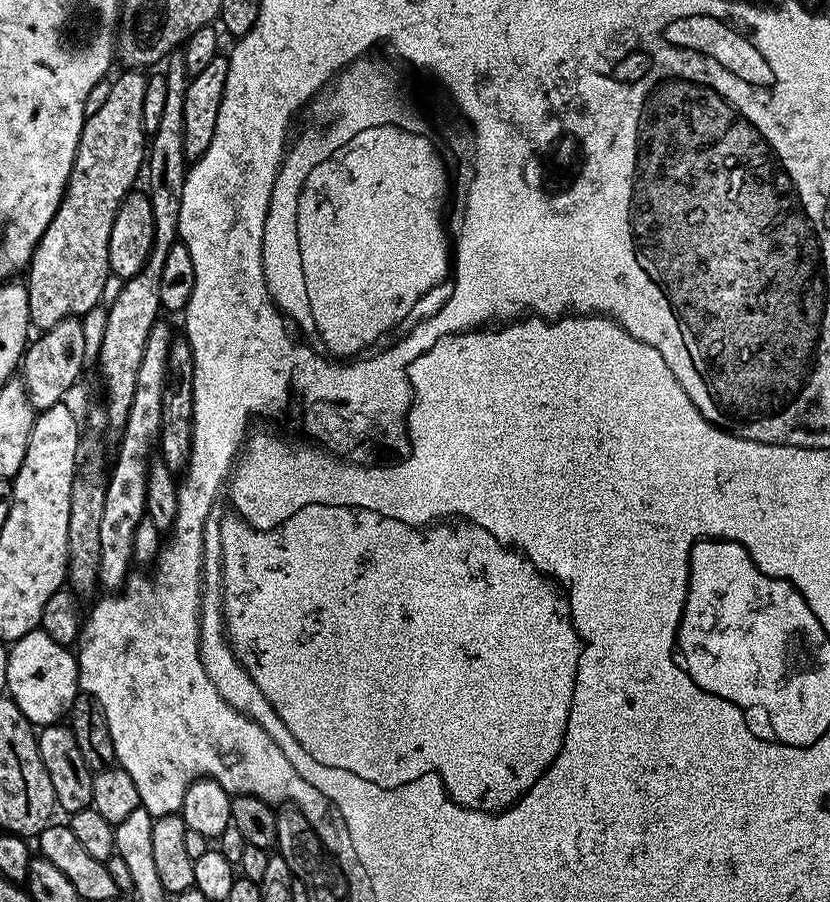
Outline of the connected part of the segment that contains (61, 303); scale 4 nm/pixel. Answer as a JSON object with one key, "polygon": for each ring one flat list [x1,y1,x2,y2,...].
{"polygon":[[124,70,117,80,113,79,110,83,110,94,106,94,106,102,102,102,101,108,94,114,90,114,84,121,84,129,80,135,78,142,78,150,76,157,72,163,72,169,68,175,67,184,64,190,64,196,60,200,59,206,56,208,55,216,49,222,48,226,43,232,43,235,37,241,35,248,32,251,32,256,29,260,29,265,26,269,25,284,27,286,27,306,29,323,39,331,45,332,57,325,58,322,69,319,73,316,83,316,96,305,99,305,102,300,104,282,109,274,109,236,110,230,113,228,114,218,117,214,117,208,122,200,133,189,133,184,136,180,136,175,141,175,142,169,146,164,146,133,142,126,142,98,146,94,146,76,145,73,140,73,140,70]]}

